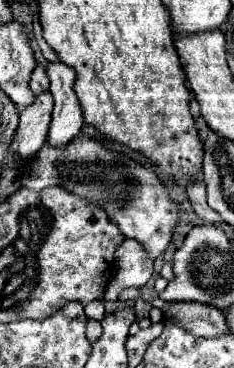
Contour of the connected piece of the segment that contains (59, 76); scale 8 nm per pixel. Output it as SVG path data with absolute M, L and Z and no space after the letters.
M46 63L44 65L46 77L50 79L50 93L54 97L54 111L52 123L48 129L48 143L54 147L62 147L70 143L82 129L84 117L80 103L74 93L76 73L68 65Z

